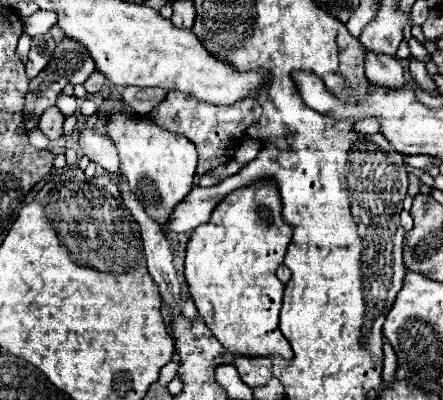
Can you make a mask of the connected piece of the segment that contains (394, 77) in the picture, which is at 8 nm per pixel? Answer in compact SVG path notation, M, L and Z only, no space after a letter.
M367 50L363 66L365 66L365 76L369 82L375 82L379 86L389 86L389 88L399 88L405 84L403 68L393 56Z

